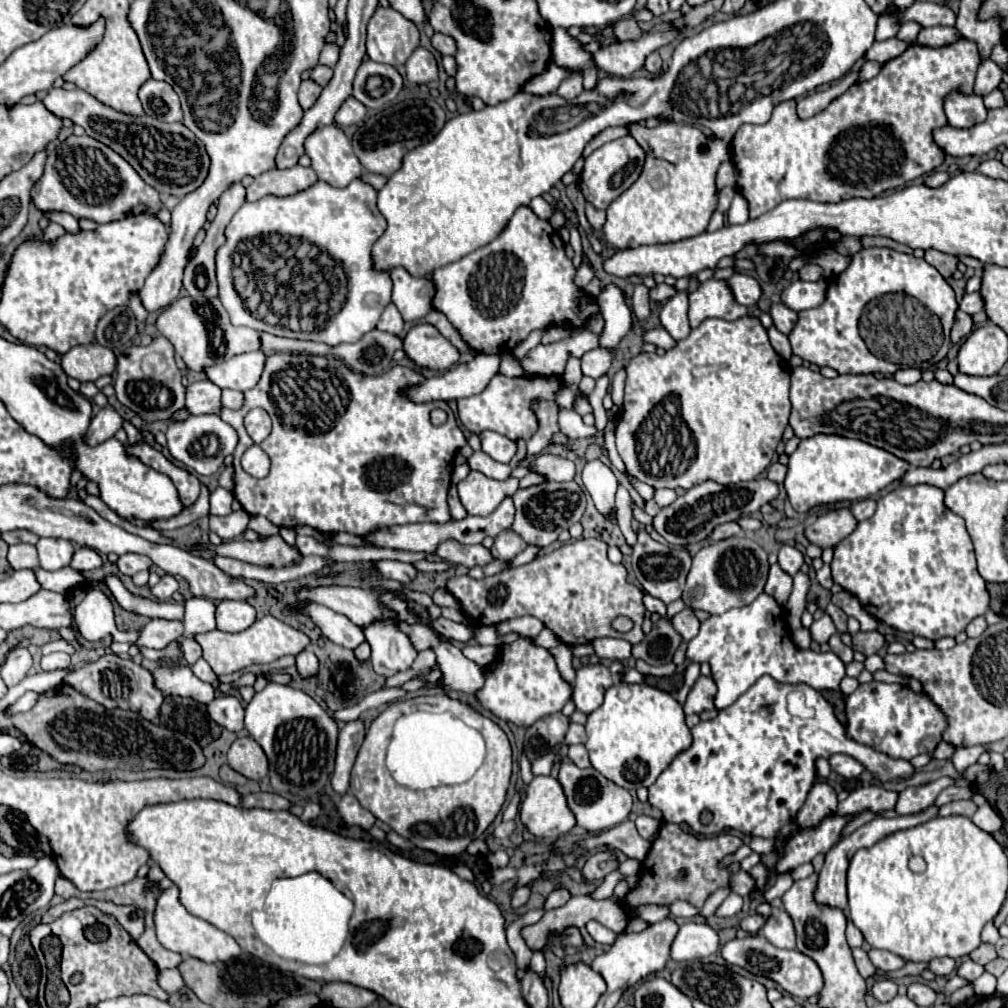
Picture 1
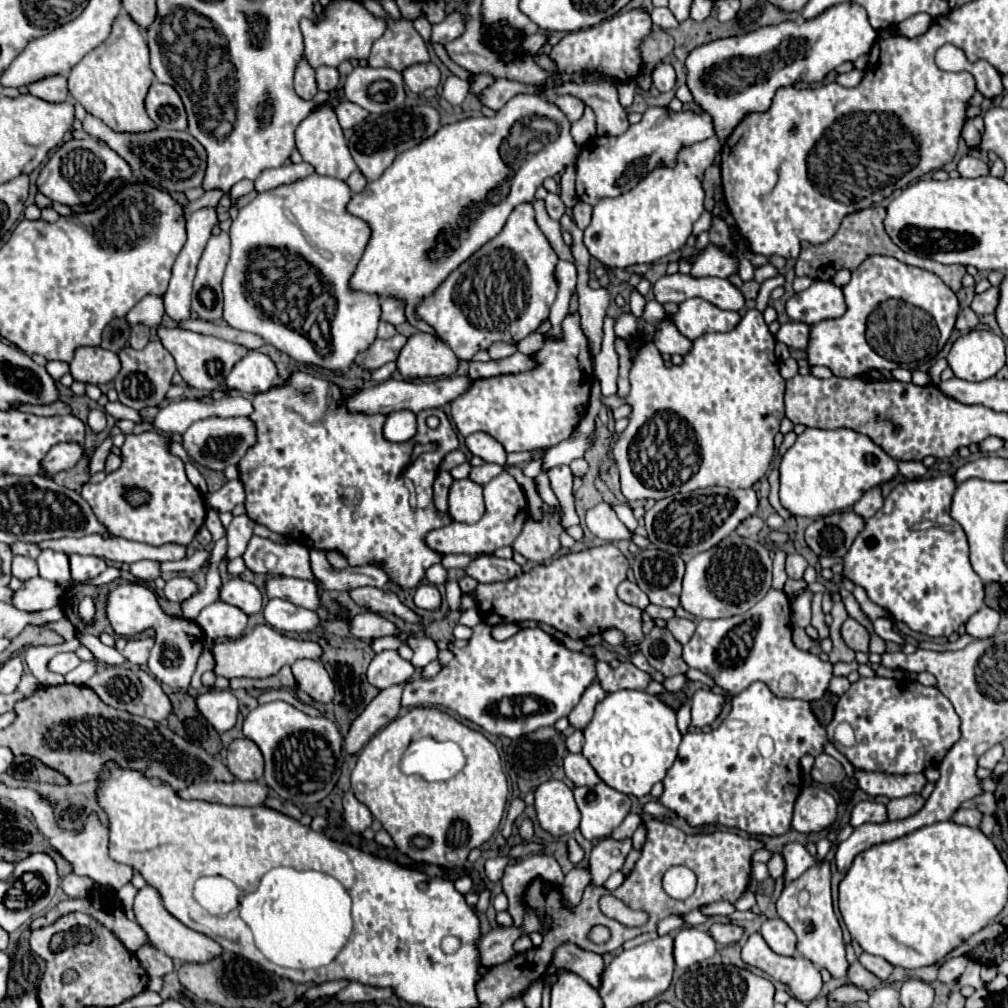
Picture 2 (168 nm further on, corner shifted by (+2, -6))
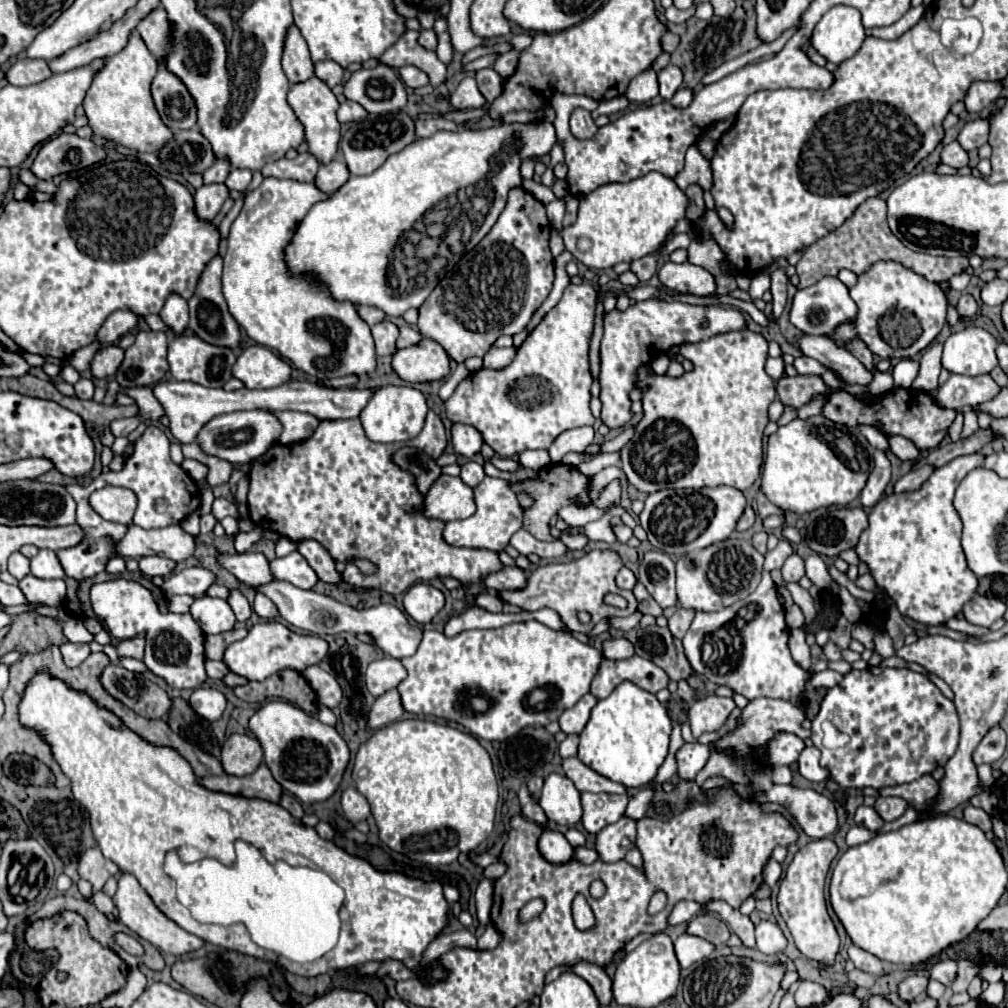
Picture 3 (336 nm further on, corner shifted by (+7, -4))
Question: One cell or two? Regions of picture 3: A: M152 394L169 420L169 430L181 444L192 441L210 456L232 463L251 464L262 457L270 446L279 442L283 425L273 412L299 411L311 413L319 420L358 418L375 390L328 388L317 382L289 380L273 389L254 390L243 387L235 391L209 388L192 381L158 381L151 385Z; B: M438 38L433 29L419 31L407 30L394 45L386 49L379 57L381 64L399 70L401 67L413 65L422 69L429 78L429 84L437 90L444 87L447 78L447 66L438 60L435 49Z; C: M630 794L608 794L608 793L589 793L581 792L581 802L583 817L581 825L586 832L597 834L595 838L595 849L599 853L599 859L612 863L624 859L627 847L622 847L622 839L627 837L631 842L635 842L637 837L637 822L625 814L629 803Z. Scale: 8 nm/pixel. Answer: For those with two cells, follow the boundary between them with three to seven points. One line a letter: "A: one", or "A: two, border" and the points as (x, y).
A: two, border (272, 412), (266, 409), (243, 409), (218, 414), (213, 416), (198, 431), (195, 440)
B: two, border (419, 32), (417, 42), (421, 46), (434, 51)
C: two, border (624, 813), (614, 822), (606, 824), (596, 833)

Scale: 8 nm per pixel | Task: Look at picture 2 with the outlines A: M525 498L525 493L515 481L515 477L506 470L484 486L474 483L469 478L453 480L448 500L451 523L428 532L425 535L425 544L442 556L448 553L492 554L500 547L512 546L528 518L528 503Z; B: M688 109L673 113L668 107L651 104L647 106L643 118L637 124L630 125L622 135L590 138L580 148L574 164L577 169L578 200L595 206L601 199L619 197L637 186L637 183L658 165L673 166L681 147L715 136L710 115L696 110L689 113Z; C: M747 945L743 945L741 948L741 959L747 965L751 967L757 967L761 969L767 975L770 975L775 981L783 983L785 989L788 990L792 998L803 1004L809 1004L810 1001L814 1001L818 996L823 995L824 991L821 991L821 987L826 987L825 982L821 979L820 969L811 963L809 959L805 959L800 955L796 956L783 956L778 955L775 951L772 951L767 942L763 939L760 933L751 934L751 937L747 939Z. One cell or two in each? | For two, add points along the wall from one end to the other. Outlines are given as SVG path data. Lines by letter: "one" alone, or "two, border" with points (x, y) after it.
A: two, border (482, 486), (485, 502), (485, 510), (482, 515), (472, 523), (452, 520)
B: one
C: one

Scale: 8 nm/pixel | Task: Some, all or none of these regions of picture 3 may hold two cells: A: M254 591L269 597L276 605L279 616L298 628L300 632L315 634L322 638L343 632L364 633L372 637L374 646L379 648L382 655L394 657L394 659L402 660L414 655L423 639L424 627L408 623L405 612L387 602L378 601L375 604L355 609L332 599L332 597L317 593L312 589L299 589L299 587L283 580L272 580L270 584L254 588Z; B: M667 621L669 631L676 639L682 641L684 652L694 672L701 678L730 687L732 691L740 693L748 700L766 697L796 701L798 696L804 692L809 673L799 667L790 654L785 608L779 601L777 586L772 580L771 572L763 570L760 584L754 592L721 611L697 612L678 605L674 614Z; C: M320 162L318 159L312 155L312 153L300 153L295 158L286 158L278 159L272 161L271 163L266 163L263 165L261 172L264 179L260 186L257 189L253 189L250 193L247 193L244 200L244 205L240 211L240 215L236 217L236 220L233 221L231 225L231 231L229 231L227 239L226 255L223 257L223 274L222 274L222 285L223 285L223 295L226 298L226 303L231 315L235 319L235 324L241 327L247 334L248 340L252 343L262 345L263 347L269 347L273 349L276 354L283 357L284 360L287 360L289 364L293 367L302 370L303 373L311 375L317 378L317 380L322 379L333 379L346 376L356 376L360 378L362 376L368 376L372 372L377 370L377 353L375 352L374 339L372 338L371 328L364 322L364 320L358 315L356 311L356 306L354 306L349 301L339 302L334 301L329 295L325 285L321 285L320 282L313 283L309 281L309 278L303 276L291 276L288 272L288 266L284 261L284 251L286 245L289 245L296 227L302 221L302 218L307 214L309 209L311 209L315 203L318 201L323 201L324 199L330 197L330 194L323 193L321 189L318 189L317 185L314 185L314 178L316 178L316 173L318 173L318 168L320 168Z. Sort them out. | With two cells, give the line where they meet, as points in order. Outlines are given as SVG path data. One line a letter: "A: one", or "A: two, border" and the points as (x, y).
A: one
B: two, border (696, 611), (689, 625), (681, 639)
C: two, border (264, 178), (266, 176), (276, 176), (278, 178), (292, 178), (301, 182), (312, 182)

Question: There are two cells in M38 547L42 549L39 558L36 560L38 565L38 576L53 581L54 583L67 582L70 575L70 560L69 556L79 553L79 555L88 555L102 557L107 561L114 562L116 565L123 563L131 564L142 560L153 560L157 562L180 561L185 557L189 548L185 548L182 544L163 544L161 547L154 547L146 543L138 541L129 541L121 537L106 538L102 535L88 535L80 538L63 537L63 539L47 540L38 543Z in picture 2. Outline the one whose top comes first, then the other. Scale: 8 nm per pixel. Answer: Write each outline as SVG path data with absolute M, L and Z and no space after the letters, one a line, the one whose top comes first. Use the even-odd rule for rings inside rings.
M88 535L80 538L63 537L63 539L47 540L38 543L40 549L52 549L63 551L71 556L75 553L102 557L116 565L123 563L131 564L142 560L153 560L157 562L180 561L185 557L189 548L182 544L163 544L154 547L138 541L129 541L121 537L106 538L102 535Z
M45 548L36 560L38 576L54 583L67 582L70 575L70 560L67 553Z

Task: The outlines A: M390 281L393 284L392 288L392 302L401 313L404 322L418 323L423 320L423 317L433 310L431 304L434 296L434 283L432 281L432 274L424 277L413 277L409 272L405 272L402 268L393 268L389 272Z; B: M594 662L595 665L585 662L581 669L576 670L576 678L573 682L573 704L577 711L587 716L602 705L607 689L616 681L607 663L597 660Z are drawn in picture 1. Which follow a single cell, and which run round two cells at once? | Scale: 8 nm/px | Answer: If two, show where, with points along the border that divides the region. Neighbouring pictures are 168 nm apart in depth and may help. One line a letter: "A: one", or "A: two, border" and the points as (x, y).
A: one
B: one

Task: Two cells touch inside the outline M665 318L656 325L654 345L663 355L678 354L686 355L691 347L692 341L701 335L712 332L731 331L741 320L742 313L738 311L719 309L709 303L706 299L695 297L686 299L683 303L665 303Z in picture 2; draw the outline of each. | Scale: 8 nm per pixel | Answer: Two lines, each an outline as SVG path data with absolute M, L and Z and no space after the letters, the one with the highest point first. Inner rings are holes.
M695 297L679 304L679 312L672 319L681 334L691 341L712 332L731 331L741 320L738 311L719 309L706 299Z
M665 303L663 307L666 317L656 325L654 345L662 356L686 355L692 347L692 341L679 332L672 319L672 315L679 312L679 304Z

